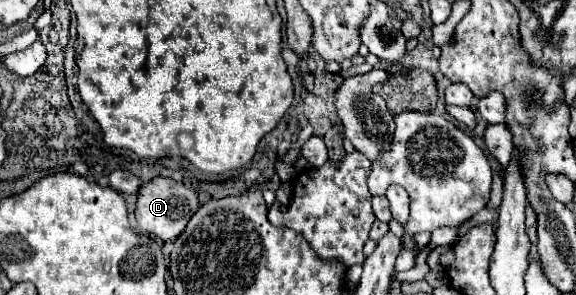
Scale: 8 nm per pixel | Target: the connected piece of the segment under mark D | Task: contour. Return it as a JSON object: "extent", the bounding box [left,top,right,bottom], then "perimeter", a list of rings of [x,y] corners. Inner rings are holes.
{"extent":[136,176,200,240],"perimeter":[[[156,176],[148,184],[144,184],[138,192],[136,202],[136,220],[144,232],[152,232],[160,240],[174,240],[182,234],[188,220],[194,216],[194,212],[200,208],[198,194],[192,186],[186,186],[184,182],[174,182],[172,178]],[[180,190],[180,194],[178,194]]]}

